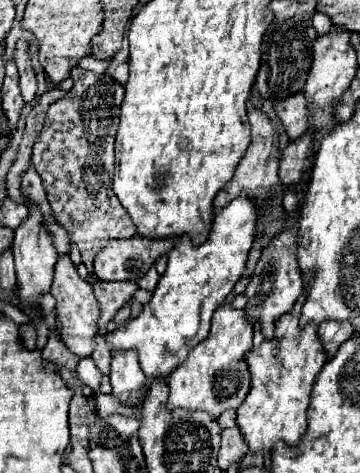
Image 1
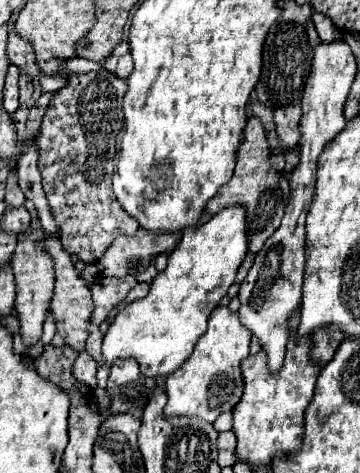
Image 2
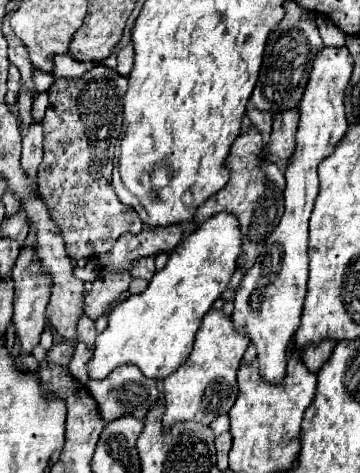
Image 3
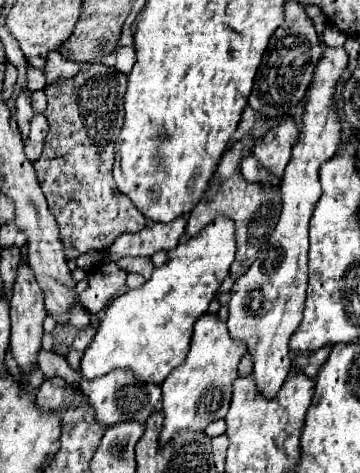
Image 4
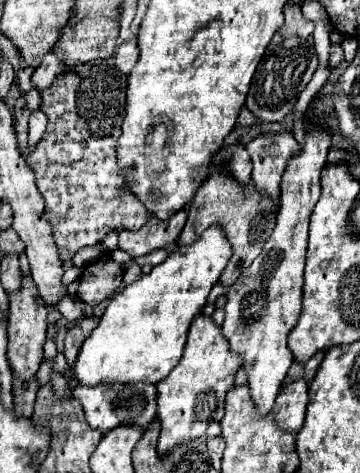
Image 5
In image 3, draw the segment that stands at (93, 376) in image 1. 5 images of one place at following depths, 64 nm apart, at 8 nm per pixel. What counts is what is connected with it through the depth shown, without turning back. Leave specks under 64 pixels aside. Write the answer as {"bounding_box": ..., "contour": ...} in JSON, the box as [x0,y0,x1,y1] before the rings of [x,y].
{"bounding_box":[68,342,92,382],"contour":[[[78,342],[76,344],[76,350],[74,350],[74,356],[72,356],[70,364],[68,364],[68,370],[80,382],[86,382],[88,380],[88,370],[86,370],[86,362],[90,360],[88,356],[92,356],[92,350],[84,342]]]}

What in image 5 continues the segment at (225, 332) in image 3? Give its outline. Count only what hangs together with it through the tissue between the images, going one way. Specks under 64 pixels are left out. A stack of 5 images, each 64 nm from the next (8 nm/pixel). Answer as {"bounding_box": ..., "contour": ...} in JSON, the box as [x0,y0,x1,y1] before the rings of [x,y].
{"bounding_box":[156,316,242,454],"contour":[[[196,316],[190,330],[184,354],[172,374],[156,384],[156,416],[160,420],[158,454],[168,454],[186,440],[202,438],[206,426],[212,420],[222,420],[224,400],[234,384],[234,376],[242,364],[242,358],[230,354],[228,342],[220,332],[220,326],[208,316]]]}

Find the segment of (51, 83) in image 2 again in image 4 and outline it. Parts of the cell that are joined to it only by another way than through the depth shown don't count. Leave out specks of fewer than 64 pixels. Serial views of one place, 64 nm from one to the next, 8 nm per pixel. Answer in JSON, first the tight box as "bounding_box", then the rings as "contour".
{"bounding_box":[26,65,46,91],"contour":[[[28,65],[26,83],[29,91],[43,90],[46,86],[46,79],[40,69]]]}

